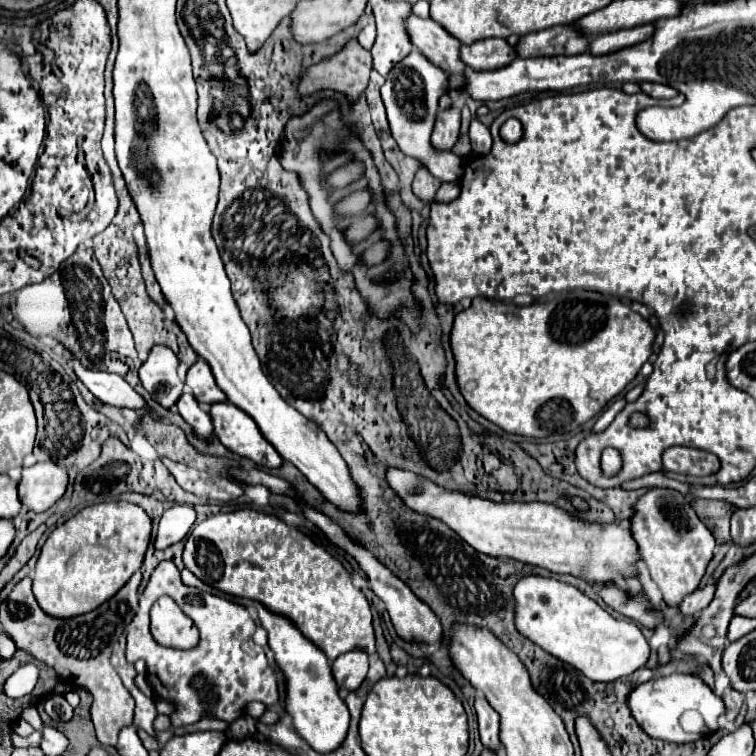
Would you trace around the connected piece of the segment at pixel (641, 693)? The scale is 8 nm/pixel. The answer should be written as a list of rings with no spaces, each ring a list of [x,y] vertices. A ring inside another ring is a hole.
[[[673,673],[661,679],[649,679],[647,683],[637,685],[629,693],[627,705],[629,705],[631,717],[641,725],[641,729],[649,737],[673,741],[673,743],[689,743],[705,737],[707,733],[713,733],[719,727],[717,717],[725,713],[725,707],[719,695],[715,695],[699,677],[683,675],[683,673]],[[691,721],[697,721],[699,727],[691,727],[689,725]]]

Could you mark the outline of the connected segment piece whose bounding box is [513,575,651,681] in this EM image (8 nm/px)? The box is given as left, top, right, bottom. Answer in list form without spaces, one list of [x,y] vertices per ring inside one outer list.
[[[525,577],[515,587],[517,629],[593,681],[613,681],[641,669],[651,655],[649,643],[633,621],[611,617],[577,587],[545,577]]]

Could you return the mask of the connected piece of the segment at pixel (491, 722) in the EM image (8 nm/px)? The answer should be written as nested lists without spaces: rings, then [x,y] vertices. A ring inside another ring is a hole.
[[[477,693],[475,697],[475,711],[477,711],[479,735],[481,735],[483,747],[489,751],[499,751],[501,749],[499,715],[493,711],[493,707],[487,703],[487,699],[481,693]]]

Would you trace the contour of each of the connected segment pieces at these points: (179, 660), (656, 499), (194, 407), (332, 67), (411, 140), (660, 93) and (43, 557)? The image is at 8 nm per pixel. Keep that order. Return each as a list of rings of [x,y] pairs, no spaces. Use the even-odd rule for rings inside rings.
[[[159,561],[159,565],[153,569],[149,583],[139,599],[139,611],[126,627],[126,660],[131,664],[135,664],[138,660],[145,661],[147,679],[155,695],[159,699],[169,701],[175,707],[175,711],[171,713],[171,723],[175,727],[199,721],[199,717],[205,711],[211,711],[215,717],[223,721],[235,721],[241,715],[245,715],[245,707],[251,701],[261,701],[265,705],[279,701],[277,677],[273,669],[269,667],[263,647],[253,643],[255,629],[257,629],[255,621],[251,619],[249,611],[243,605],[237,605],[219,595],[185,585],[173,561]],[[163,595],[169,595],[181,607],[181,611],[197,625],[201,633],[201,641],[195,649],[181,651],[181,649],[163,647],[151,637],[151,605]],[[195,673],[203,673],[209,681],[215,683],[215,691],[219,699],[209,709],[199,699],[197,691],[191,689],[189,685]]]
[[[653,487],[633,503],[631,533],[637,541],[639,553],[651,571],[651,579],[663,593],[667,605],[679,605],[681,599],[695,591],[707,563],[713,557],[715,537],[711,529],[699,519],[691,501],[675,491]]]
[[[183,393],[181,399],[177,401],[177,411],[179,415],[191,425],[193,433],[201,441],[211,441],[213,439],[213,423],[207,411],[203,411],[193,395]]]
[[[349,39],[341,51],[337,51],[331,57],[321,59],[319,63],[311,65],[309,69],[305,69],[301,73],[301,79],[299,79],[299,85],[297,85],[297,93],[299,93],[299,97],[307,97],[307,95],[315,95],[319,91],[331,89],[331,91],[337,91],[337,93],[345,95],[345,99],[349,103],[355,103],[365,93],[365,89],[369,85],[369,73],[371,73],[371,69],[373,67],[371,67],[369,51],[363,49],[357,41]]]
[[[413,49],[403,61],[399,61],[387,75],[385,85],[381,87],[381,99],[387,109],[387,119],[391,135],[397,141],[399,149],[425,165],[429,172],[442,182],[456,182],[463,173],[462,159],[451,151],[438,151],[431,145],[431,129],[437,113],[437,101],[447,89],[445,73],[439,67],[433,67],[425,55]]]
[[[641,83],[643,93],[647,93],[649,97],[655,99],[671,99],[677,95],[677,91],[673,87],[665,87],[665,85],[657,85],[657,83]]]
[[[125,501],[101,503],[81,509],[75,517],[59,525],[41,547],[41,555],[37,559],[33,573],[33,595],[39,607],[49,617],[55,619],[69,619],[97,609],[103,601],[113,597],[129,581],[129,577],[141,567],[141,561],[149,545],[149,537],[151,537],[151,519],[145,515],[141,507],[133,503],[125,503]]]

